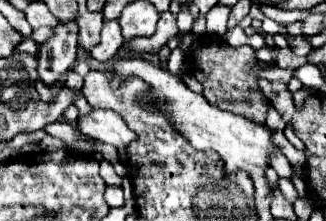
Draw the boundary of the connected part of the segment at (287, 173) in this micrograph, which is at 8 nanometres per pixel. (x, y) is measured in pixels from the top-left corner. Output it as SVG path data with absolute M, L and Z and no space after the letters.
M281 153L271 154L269 156L269 165L277 172L279 177L292 180L292 168L287 158Z

